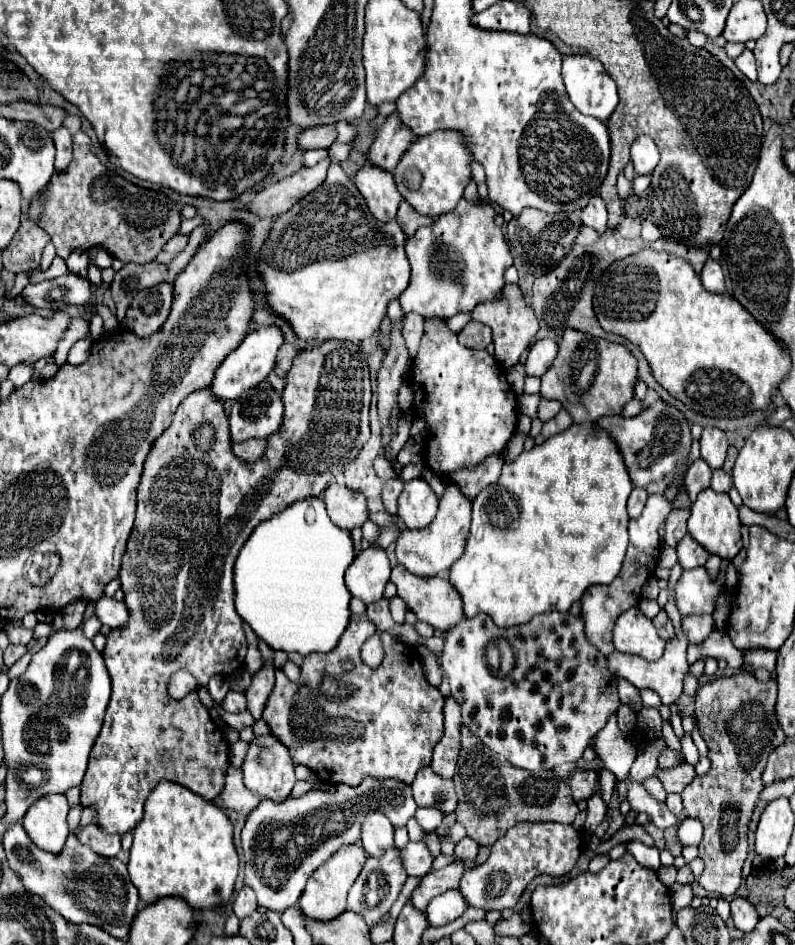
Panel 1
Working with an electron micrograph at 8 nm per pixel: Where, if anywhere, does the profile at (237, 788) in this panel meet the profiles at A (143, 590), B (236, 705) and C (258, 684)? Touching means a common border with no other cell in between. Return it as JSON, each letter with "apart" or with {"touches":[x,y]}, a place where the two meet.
{"A":{"touches":[223,780]},"B":"apart","C":"apart"}

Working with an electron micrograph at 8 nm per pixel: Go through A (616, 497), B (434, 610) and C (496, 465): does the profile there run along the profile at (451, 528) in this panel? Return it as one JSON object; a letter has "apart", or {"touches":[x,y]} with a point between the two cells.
{"A":{"touches":[466,539]},"B":{"touches":[418,575]},"C":{"touches":[460,489]}}

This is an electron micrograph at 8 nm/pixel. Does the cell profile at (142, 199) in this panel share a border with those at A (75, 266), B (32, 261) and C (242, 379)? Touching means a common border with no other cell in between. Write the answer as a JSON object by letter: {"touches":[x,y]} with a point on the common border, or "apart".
{"A":{"touches":[74,249]},"B":{"touches":[44,231]},"C":"apart"}

